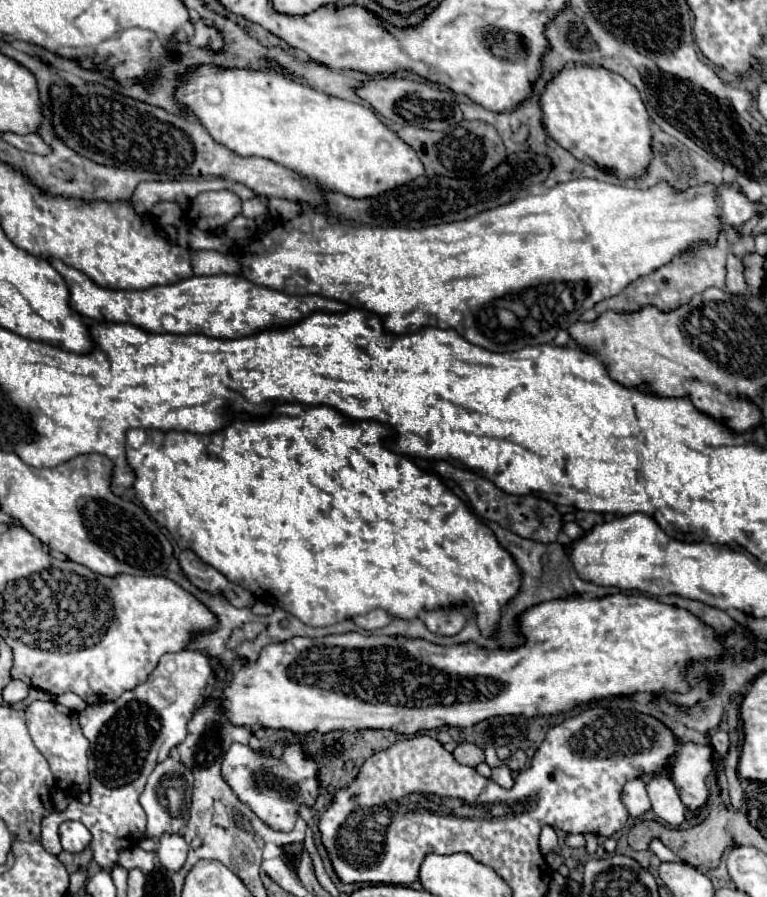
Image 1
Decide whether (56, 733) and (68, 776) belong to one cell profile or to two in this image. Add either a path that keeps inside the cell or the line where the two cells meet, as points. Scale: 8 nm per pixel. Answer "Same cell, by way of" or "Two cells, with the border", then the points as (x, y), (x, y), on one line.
Same cell, by way of (69, 746), (80, 762), (71, 769)

